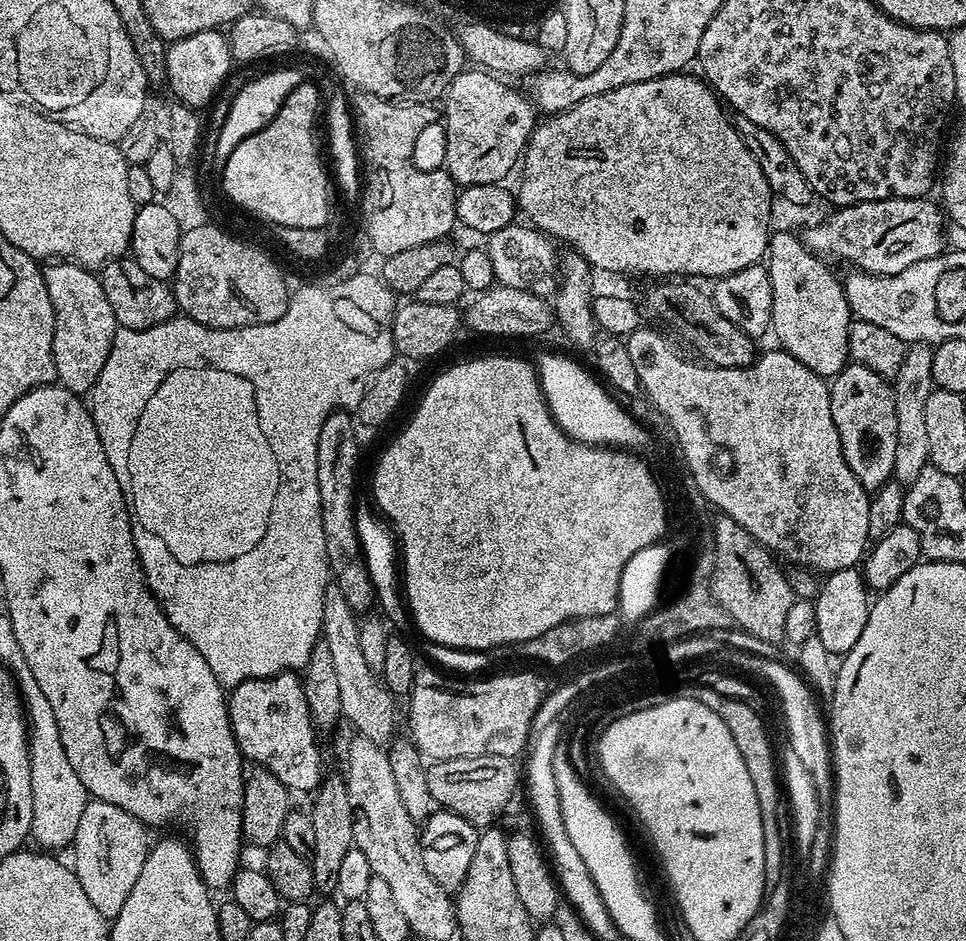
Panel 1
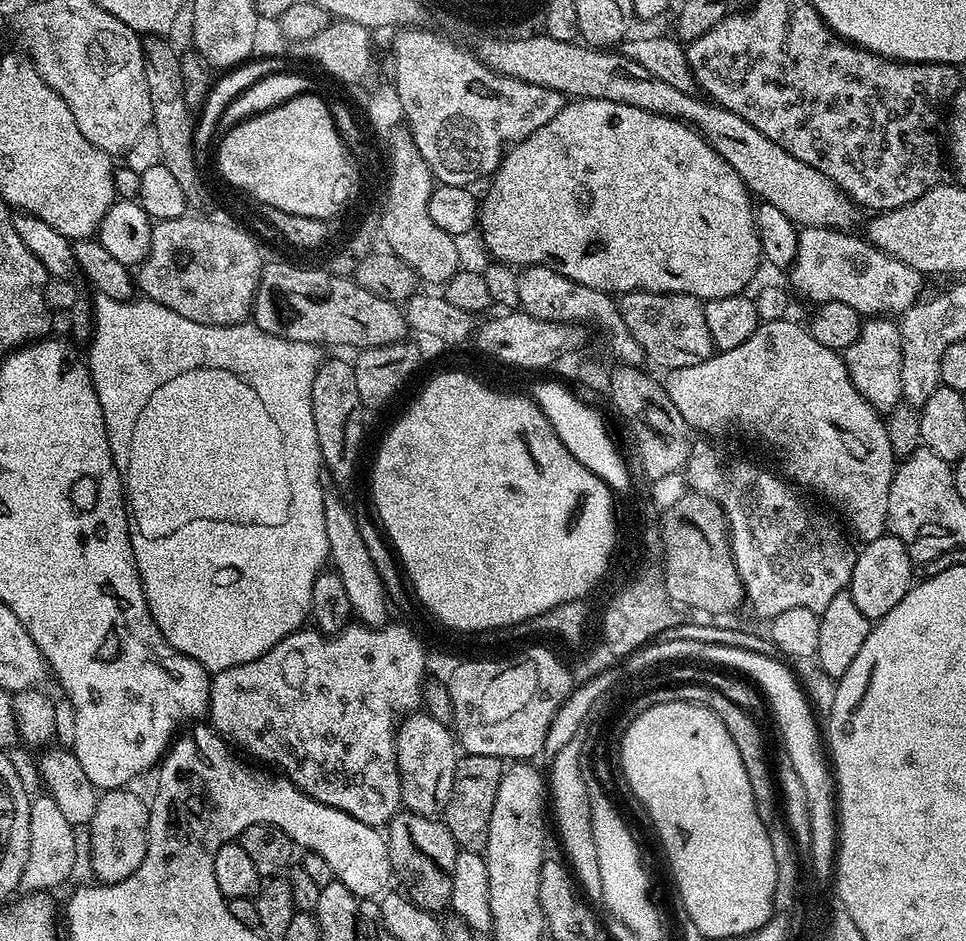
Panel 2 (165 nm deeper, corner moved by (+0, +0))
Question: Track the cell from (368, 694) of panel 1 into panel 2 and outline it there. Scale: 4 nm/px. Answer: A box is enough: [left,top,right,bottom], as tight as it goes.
[394,714,458,817]

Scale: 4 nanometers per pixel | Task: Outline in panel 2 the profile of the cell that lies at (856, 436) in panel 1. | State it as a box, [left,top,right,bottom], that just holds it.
[844,318,902,414]

